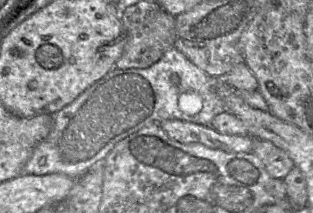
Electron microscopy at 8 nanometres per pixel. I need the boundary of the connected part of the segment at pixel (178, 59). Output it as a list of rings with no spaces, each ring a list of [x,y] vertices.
[[[173,46],[163,54],[159,61],[148,68],[118,69],[114,67],[71,104],[52,114],[53,128],[49,135],[35,147],[22,174],[40,176],[63,173],[76,179],[94,163],[102,161],[119,141],[146,126],[168,119],[211,126],[213,118],[226,111],[223,101],[216,92],[216,79],[221,78],[209,76]]]

